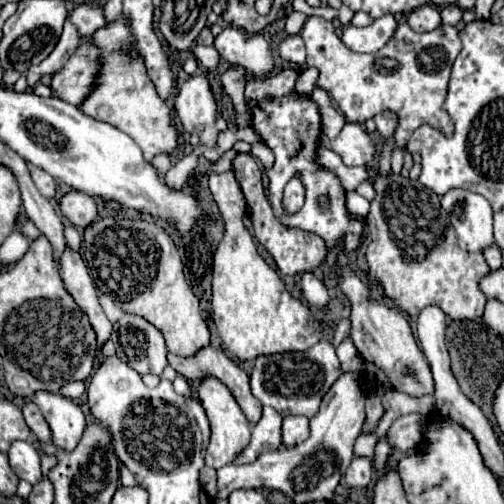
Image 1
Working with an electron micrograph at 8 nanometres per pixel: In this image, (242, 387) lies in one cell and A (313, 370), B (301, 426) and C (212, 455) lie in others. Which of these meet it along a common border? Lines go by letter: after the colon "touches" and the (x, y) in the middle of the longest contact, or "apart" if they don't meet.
A: touches (252, 393)
B: apart
C: touches (231, 393)

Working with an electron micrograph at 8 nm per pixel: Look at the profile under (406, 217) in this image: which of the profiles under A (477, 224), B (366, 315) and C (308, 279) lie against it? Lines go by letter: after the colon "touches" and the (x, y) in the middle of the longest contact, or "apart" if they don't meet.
A: touches (455, 229)
B: touches (400, 310)
C: apart

